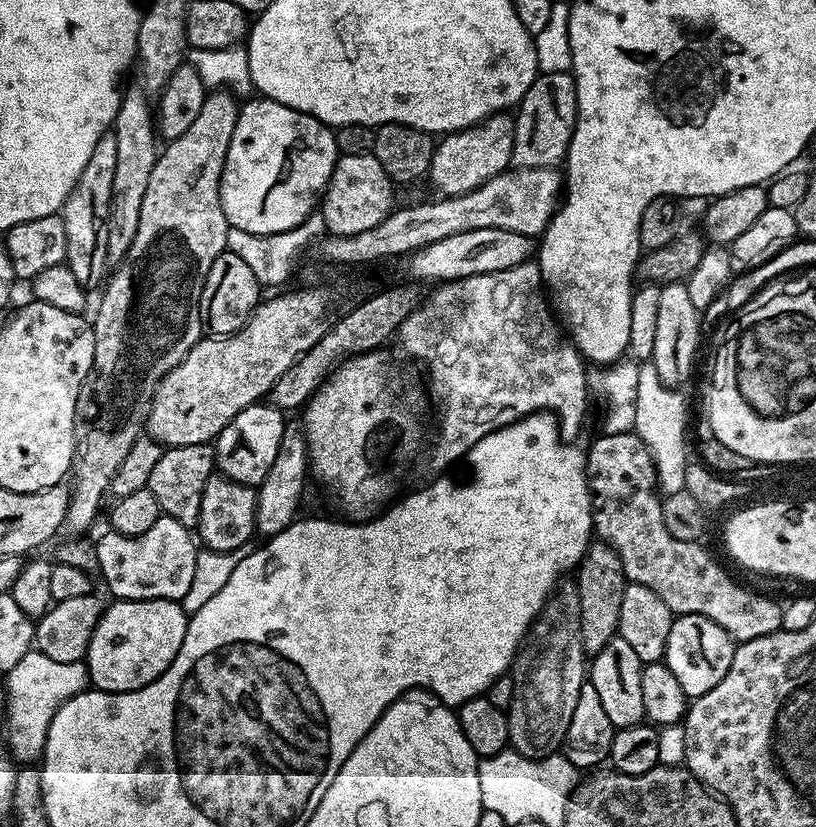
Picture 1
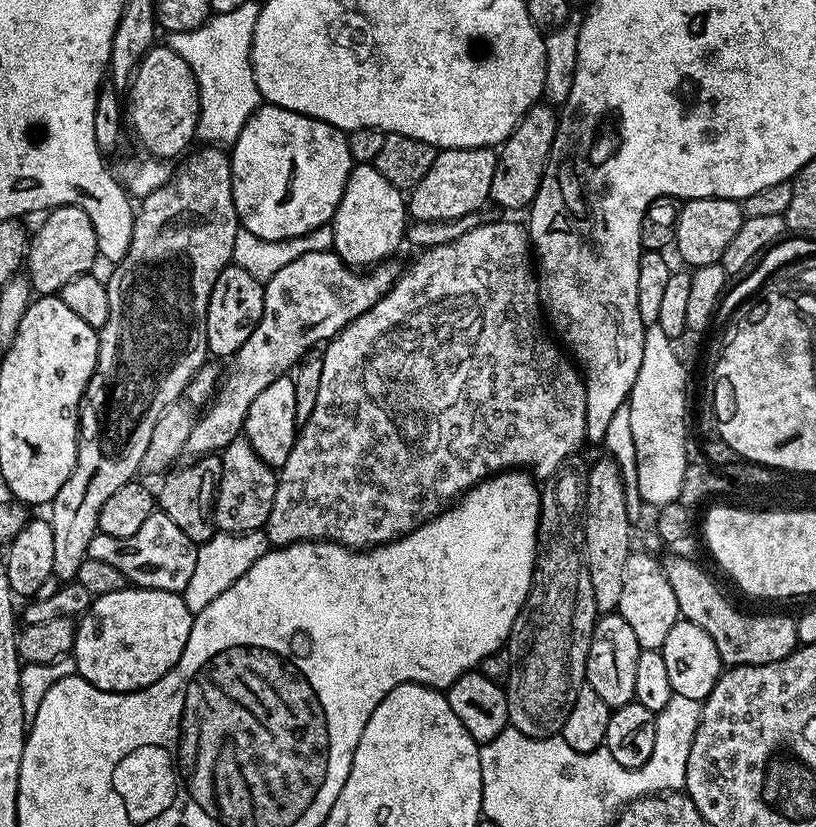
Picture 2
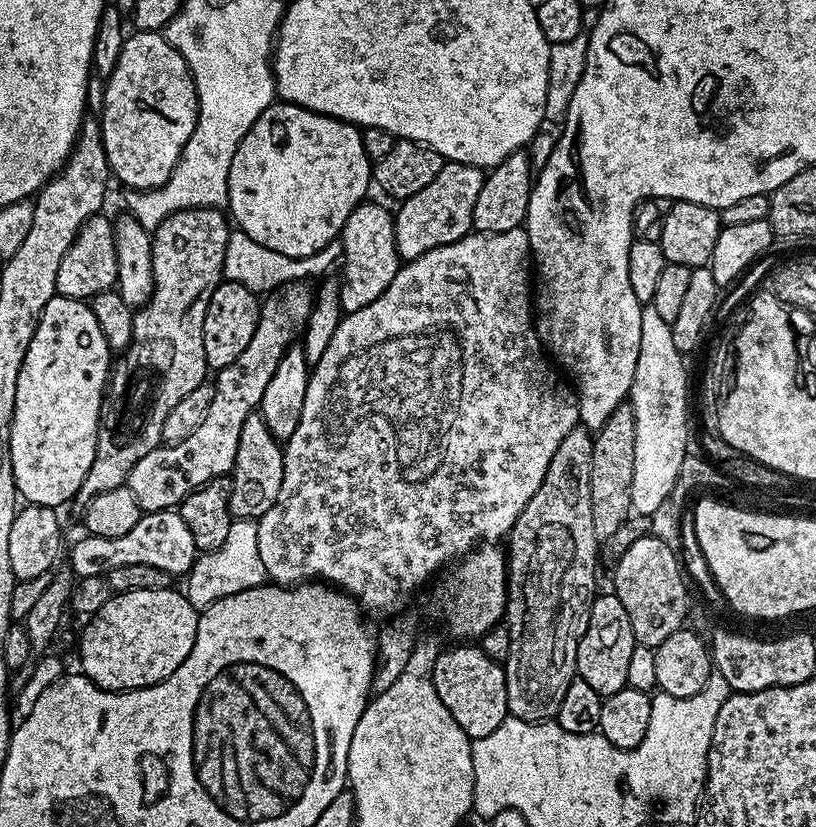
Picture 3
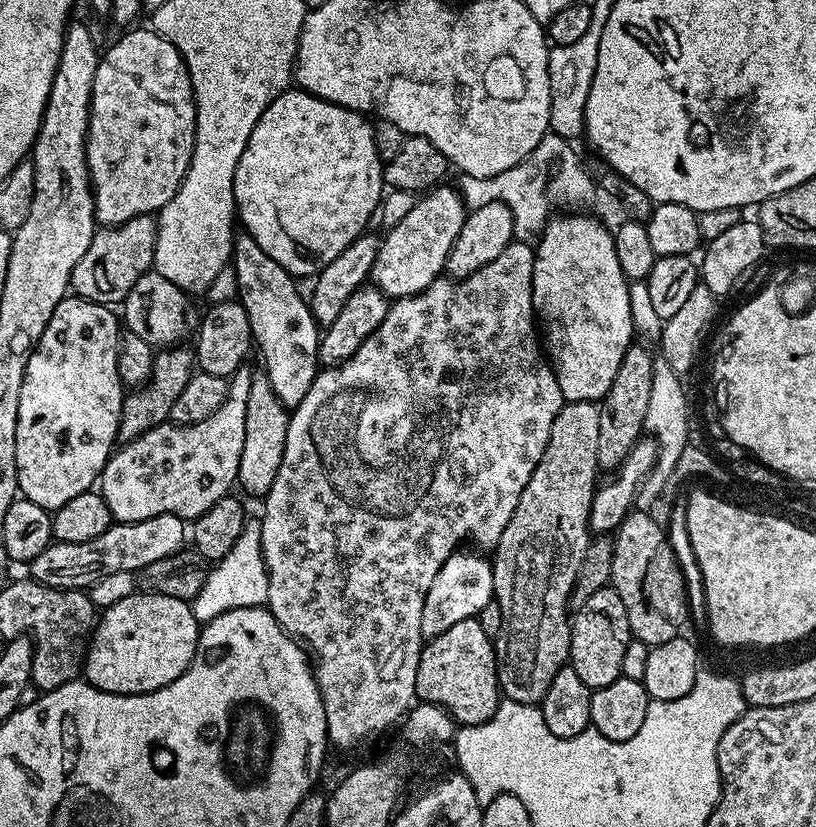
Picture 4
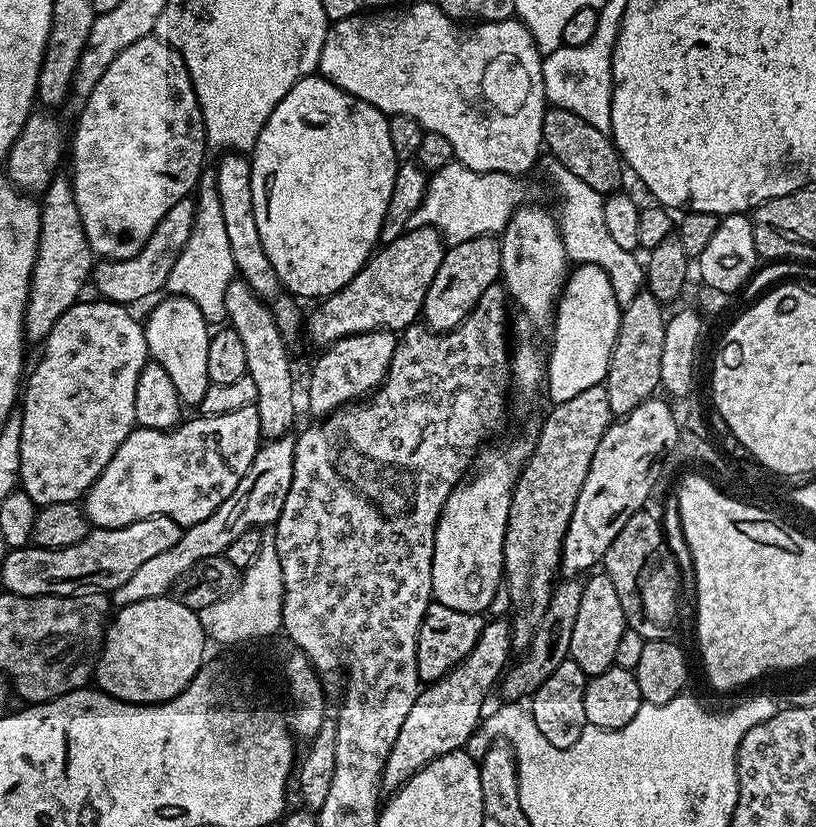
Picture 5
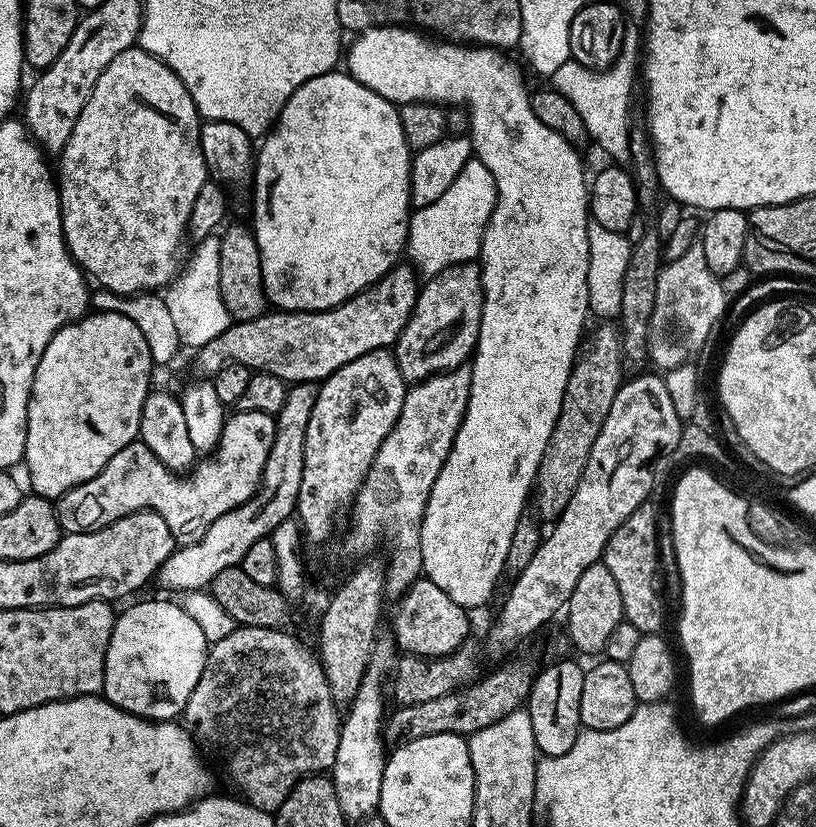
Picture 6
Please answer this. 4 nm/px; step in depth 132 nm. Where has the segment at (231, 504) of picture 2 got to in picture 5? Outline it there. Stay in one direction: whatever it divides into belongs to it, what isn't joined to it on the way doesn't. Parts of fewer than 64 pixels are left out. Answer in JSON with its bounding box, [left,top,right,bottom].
[224,278,296,441]

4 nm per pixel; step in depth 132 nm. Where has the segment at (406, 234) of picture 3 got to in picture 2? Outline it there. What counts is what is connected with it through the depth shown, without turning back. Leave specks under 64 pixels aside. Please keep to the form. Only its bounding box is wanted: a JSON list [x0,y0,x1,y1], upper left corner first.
[407,148,497,224]

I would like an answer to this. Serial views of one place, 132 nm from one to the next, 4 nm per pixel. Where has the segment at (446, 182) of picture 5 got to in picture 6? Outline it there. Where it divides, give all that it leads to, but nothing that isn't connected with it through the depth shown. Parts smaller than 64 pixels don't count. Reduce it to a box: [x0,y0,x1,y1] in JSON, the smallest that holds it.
[406,158,496,278]

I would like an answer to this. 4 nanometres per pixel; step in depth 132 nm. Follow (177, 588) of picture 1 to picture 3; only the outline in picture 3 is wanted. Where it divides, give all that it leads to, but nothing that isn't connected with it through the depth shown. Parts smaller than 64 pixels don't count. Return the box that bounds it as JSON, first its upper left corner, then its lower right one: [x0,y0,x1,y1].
[67,511,198,578]

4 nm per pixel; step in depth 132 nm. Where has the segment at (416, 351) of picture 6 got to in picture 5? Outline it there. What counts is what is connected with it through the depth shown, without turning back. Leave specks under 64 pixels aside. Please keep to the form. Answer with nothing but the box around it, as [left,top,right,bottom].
[423,236,501,332]

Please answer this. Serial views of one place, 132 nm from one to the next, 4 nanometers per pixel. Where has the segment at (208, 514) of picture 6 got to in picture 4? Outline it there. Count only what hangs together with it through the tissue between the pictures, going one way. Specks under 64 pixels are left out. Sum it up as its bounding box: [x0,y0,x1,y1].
[98,366,252,524]

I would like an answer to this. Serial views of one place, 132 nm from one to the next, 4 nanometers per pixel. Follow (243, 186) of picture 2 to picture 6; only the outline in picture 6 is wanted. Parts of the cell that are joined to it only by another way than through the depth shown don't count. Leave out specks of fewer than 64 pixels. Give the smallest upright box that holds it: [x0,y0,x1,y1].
[250,70,414,312]

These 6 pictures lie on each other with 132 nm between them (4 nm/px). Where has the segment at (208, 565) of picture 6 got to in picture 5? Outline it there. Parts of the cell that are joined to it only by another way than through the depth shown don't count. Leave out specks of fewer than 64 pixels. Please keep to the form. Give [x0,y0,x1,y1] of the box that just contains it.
[110,434,295,609]

